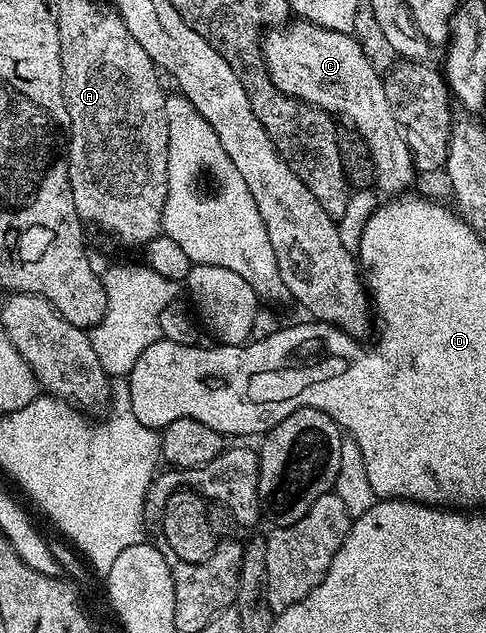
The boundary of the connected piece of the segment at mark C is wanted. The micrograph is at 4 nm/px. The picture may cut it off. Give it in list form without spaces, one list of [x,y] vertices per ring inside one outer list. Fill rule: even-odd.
[[[292,20],[287,25],[271,27],[263,35],[264,63],[270,80],[282,92],[322,108],[327,114],[345,114],[352,121],[349,122],[351,129],[359,130],[370,148],[376,169],[375,185],[381,191],[384,189],[385,195],[400,196],[418,177],[412,148],[394,116],[394,108],[390,108],[390,100],[386,100],[381,71],[376,71],[367,52],[354,39],[352,34],[343,34],[340,30]]]

